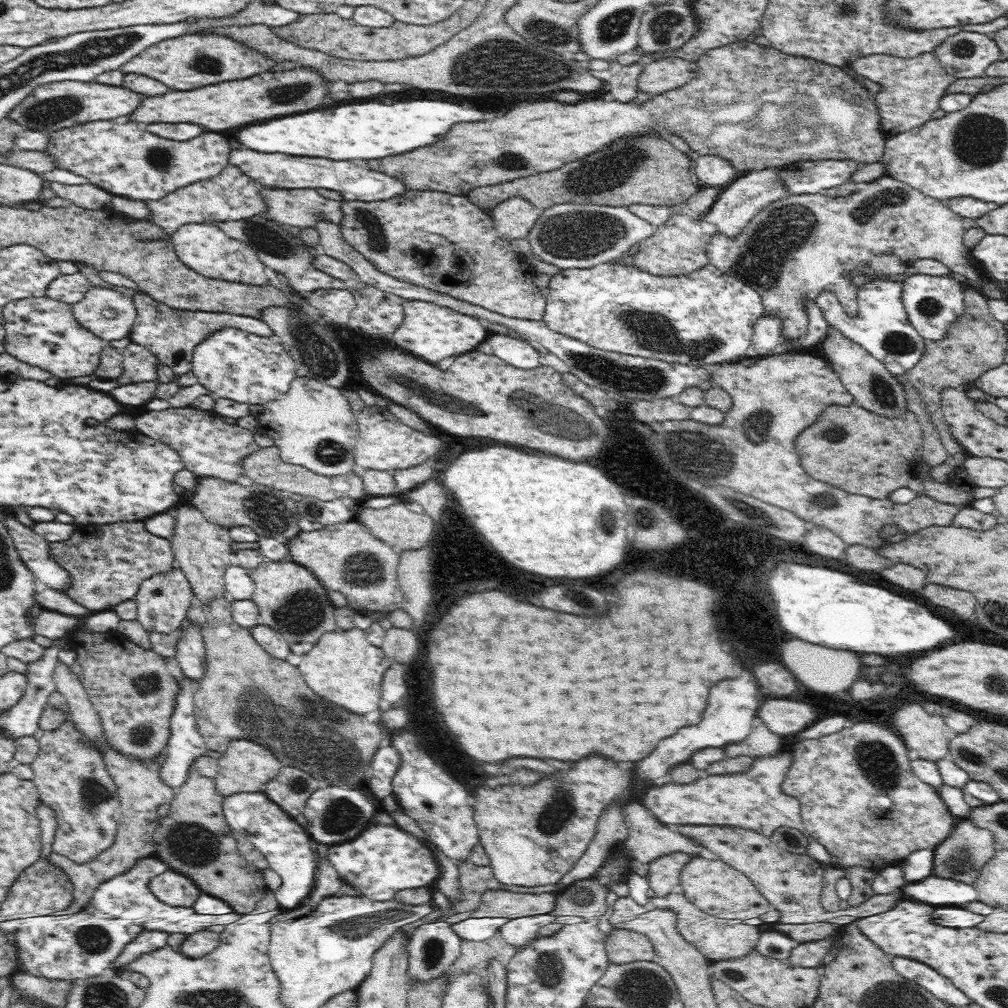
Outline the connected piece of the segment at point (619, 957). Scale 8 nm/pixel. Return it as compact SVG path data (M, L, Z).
M620 928L604 936L604 948L608 960L619 966L628 966L636 961L652 962L655 956L652 943L646 935Z

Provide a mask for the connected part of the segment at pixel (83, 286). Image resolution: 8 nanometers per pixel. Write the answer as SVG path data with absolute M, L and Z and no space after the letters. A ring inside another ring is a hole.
M78 271L76 274L62 274L55 278L48 284L45 295L72 305L80 302L90 290L90 287L90 280Z

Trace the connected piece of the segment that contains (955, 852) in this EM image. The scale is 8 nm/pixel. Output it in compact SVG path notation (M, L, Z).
M970 818L961 819L955 823L948 840L940 843L934 852L934 875L974 884L980 868L992 858L998 847L993 842L992 831L978 828Z

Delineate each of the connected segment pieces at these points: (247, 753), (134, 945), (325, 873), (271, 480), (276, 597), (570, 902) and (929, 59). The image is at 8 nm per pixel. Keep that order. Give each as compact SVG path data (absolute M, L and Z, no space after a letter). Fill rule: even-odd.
M232 740L227 750L218 758L220 770L214 778L217 794L226 798L239 792L258 792L263 784L272 780L283 767L279 758L266 748L250 740Z
M167 931L140 932L132 942L126 944L124 950L111 962L112 969L124 968L126 964L136 960L138 956L166 946L167 936Z
M310 838L310 846L313 851L317 853L319 857L319 868L315 874L315 888L312 893L304 898L304 902L301 902L297 908L292 910L282 911L276 916L272 917L268 923L272 924L277 921L287 921L289 919L297 919L300 916L307 915L312 911L323 898L335 896L337 892L340 892L343 880L338 878L338 872L336 868L328 861L328 845L316 842L313 838Z
M276 445L270 447L260 447L250 456L246 456L241 461L241 470L244 476L250 478L255 483L266 487L273 487L274 490L288 490L294 494L301 494L303 497L317 498L322 501L336 500L348 496L359 499L366 496L366 489L362 483L362 477L355 473L348 473L338 476L318 475L309 471L306 467L285 463L280 460L280 449Z
M290 559L269 561L248 569L248 574L255 582L251 599L259 609L262 625L280 632L289 644L315 644L324 634L338 630L335 607L327 592L320 586L316 575L305 566Z
M596 879L576 881L572 886L556 893L556 906L552 915L581 916L586 920L596 921L607 912L607 888Z
M924 53L907 59L892 55L875 54L856 59L854 62L848 63L848 66L856 74L883 86L880 92L874 94L873 102L876 103L876 114L880 115L881 130L885 132L887 138L898 136L932 120L932 115L940 108L940 99L948 94L947 88L957 79L941 67L940 61L934 53Z

